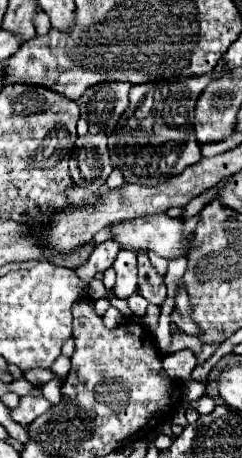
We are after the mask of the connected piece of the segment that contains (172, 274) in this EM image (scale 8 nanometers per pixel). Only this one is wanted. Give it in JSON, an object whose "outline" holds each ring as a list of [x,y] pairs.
{"outline":[[[179,257],[176,259],[168,260],[167,273],[164,276],[164,282],[166,283],[168,297],[170,296],[175,298],[178,290],[176,281],[182,278],[186,271],[186,268],[187,268],[186,257]]]}

